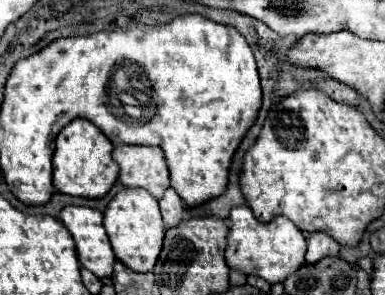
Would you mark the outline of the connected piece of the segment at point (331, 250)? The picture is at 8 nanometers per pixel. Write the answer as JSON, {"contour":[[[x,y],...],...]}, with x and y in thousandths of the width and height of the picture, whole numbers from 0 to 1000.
{"contour":[[[818,783],[797,797],[797,892],[823,892],[849,864],[875,864],[881,824],[839,783]]]}

